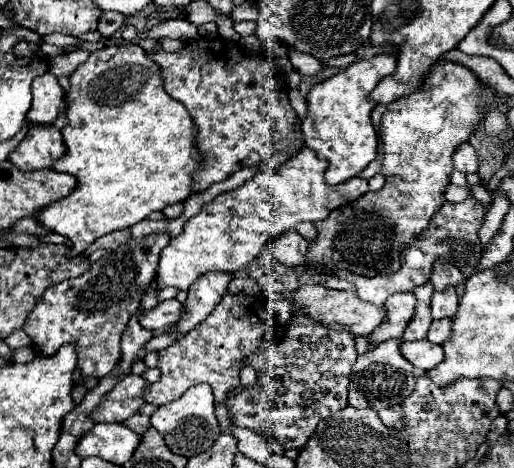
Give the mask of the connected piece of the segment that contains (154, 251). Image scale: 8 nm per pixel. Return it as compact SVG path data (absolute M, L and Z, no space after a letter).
M167 234L131 240L125 248L109 250L89 272L47 288L43 300L39 300L35 312L31 312L27 328L23 328L33 338L33 346L51 356L61 348L61 344L71 342L75 344L83 376L101 378L111 372L121 356L119 342L127 320L137 312L143 292L155 278L159 254L167 242Z

